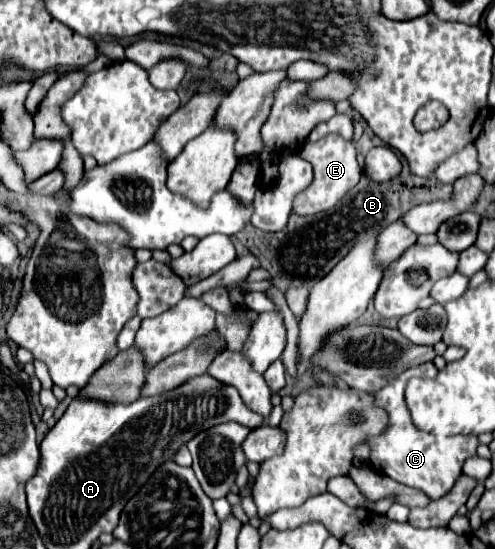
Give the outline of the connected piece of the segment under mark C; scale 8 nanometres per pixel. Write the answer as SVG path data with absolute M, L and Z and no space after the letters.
M424 362L420 366L408 368L402 374L398 374L394 380L390 380L384 388L374 392L374 406L382 408L388 414L388 426L382 434L370 436L366 444L370 446L370 458L368 464L390 476L392 480L418 488L432 500L442 498L458 480L462 474L462 464L466 458L476 456L476 446L478 440L476 436L448 436L448 438L434 438L432 434L424 434L422 430L416 430L412 426L412 420L408 418L406 412L406 402L404 402L404 388L412 376L424 376L424 378L434 378L438 374L436 366L432 362Z

